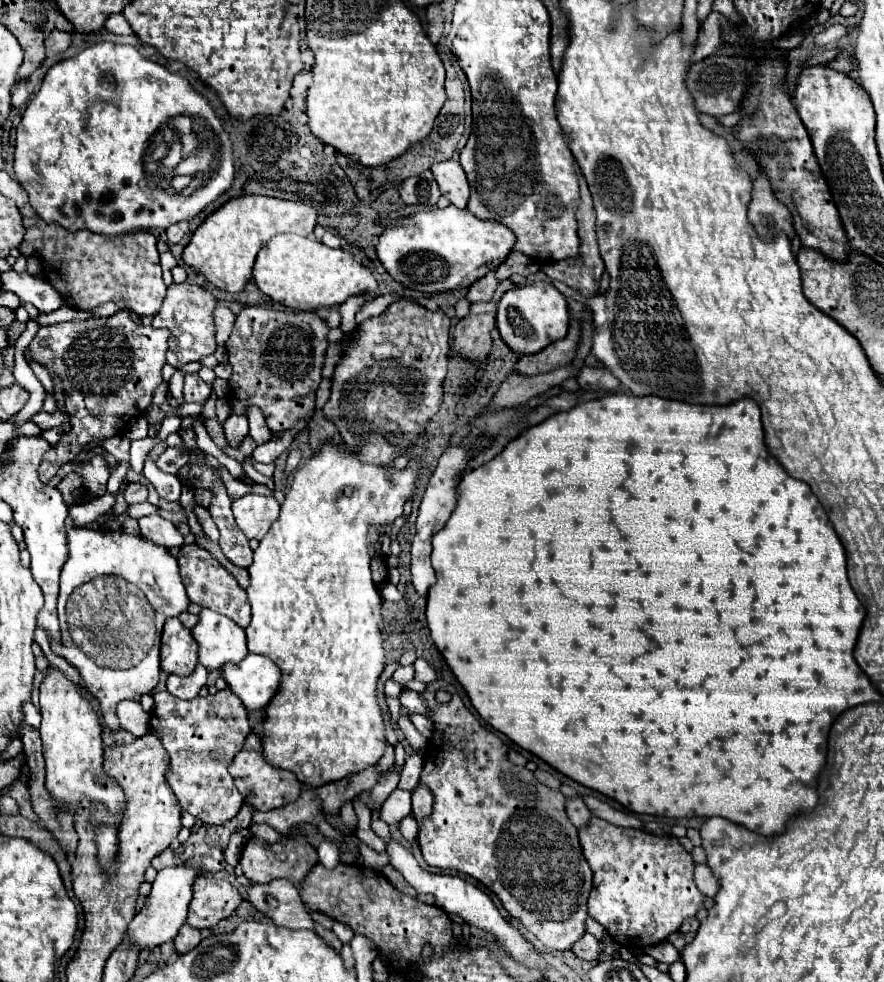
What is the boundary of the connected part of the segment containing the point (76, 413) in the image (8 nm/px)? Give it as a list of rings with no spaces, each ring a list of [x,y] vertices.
[[[119,310],[117,314],[109,318],[71,320],[71,322],[39,328],[37,336],[29,344],[29,350],[39,364],[47,366],[51,372],[55,372],[63,380],[65,404],[67,404],[67,412],[71,414],[71,430],[65,434],[65,438],[61,434],[61,440],[57,442],[57,446],[45,452],[43,462],[39,466],[39,478],[45,484],[55,476],[59,466],[77,458],[77,452],[85,448],[93,438],[111,438],[111,436],[123,434],[131,418],[145,414],[145,410],[151,404],[155,388],[163,382],[161,368],[165,366],[167,340],[169,340],[169,332],[157,330],[153,326],[145,326],[141,324],[137,316],[125,310]]]

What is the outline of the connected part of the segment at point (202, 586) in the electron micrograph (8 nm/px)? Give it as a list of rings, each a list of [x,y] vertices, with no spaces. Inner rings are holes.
[[[183,546],[181,554],[179,554],[179,572],[181,572],[183,584],[185,584],[185,590],[187,590],[187,596],[191,602],[195,602],[203,608],[211,608],[219,614],[225,614],[241,628],[245,628],[249,624],[251,612],[249,612],[245,590],[239,588],[239,584],[235,582],[235,578],[227,570],[213,570],[213,562],[201,560],[201,554],[197,554],[197,550],[191,550],[191,546]],[[185,568],[191,568],[191,570],[185,572]]]

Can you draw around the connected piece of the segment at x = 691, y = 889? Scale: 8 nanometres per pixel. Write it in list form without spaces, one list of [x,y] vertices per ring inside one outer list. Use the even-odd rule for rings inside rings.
[[[591,818],[585,828],[579,830],[579,842],[583,854],[593,870],[593,892],[589,894],[589,916],[597,920],[615,942],[627,950],[643,950],[649,944],[659,944],[679,930],[683,920],[695,918],[703,908],[705,896],[699,892],[693,880],[695,862],[691,854],[673,836],[651,836],[643,830],[621,828],[601,818]]]

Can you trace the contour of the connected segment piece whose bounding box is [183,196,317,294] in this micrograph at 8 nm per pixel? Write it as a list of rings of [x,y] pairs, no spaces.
[[[239,196],[215,210],[193,234],[189,246],[183,252],[183,262],[203,274],[213,286],[225,292],[241,292],[251,280],[255,256],[261,246],[275,234],[293,232],[299,236],[311,236],[317,224],[317,210],[303,202],[285,202],[269,196]]]

